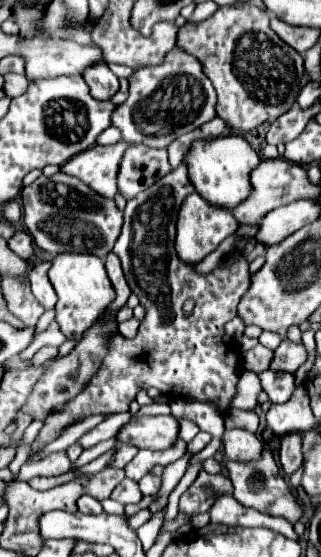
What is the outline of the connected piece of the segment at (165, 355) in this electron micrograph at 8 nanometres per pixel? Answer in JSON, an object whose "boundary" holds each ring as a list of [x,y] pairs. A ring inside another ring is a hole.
{"boundary":[[[185,164],[177,166],[171,170],[167,176],[157,180],[153,188],[147,188],[139,196],[127,202],[125,206],[125,222],[123,222],[123,232],[113,248],[113,252],[121,260],[123,274],[127,278],[129,288],[133,294],[139,296],[139,304],[145,308],[145,318],[137,330],[135,338],[125,338],[121,334],[111,334],[107,342],[107,354],[103,356],[101,368],[91,376],[91,380],[83,386],[83,390],[69,400],[61,410],[53,412],[49,418],[45,418],[43,428],[39,430],[37,438],[31,442],[31,452],[29,458],[37,456],[43,452],[47,444],[57,440],[71,424],[81,422],[87,416],[93,414],[109,414],[109,412],[127,412],[129,404],[135,400],[139,390],[149,390],[155,386],[159,392],[171,398],[183,398],[183,396],[193,396],[195,400],[215,400],[221,406],[221,412],[229,408],[229,400],[233,398],[239,368],[241,368],[241,358],[239,358],[239,346],[237,342],[231,342],[231,338],[225,334],[225,324],[237,316],[237,304],[243,296],[243,292],[251,284],[251,276],[247,270],[247,260],[245,256],[223,256],[221,262],[213,272],[199,274],[193,264],[183,262],[177,252],[175,252],[175,224],[177,224],[177,212],[185,200],[193,192],[193,186],[189,184]],[[185,298],[195,300],[195,310],[189,318],[183,316],[183,302]]]}

